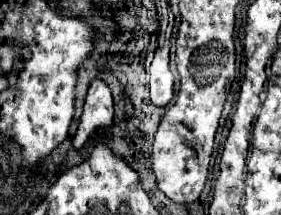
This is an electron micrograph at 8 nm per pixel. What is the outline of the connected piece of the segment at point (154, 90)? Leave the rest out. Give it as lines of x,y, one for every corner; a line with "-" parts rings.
168,42
150,64
150,96
156,106
166,106
174,94
174,76
168,68

